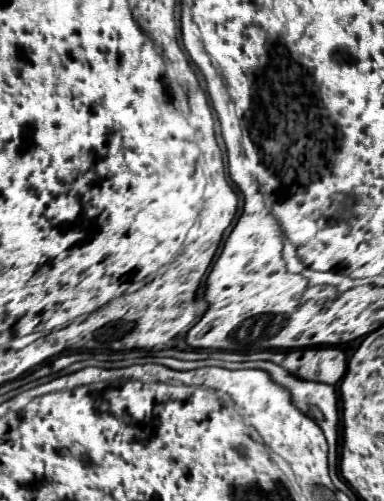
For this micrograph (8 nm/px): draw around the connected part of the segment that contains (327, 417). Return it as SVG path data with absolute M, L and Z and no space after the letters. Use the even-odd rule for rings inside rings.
M236 362L238 368L260 368L260 370L266 370L274 382L278 382L280 386L286 386L292 394L292 402L294 406L318 420L318 426L322 428L324 436L326 436L326 442L328 442L328 468L330 468L330 478L332 480L338 480L340 474L338 474L338 444L336 444L336 438L338 438L338 394L336 394L336 388L334 386L328 386L328 384L320 384L320 382L306 382L306 380L300 380L300 378L294 378L290 372L286 372L282 366L274 364L274 362Z

